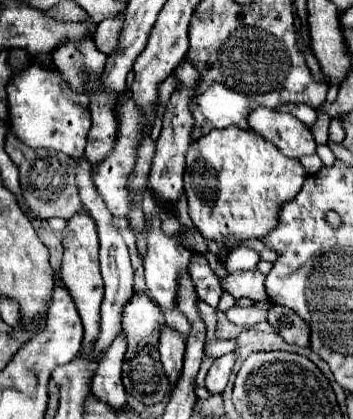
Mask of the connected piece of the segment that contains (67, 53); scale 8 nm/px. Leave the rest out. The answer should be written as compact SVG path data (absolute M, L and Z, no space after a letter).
M86 37L80 43L66 43L58 47L52 53L52 61L74 93L86 93L84 83L92 75L102 73L106 55L96 49L90 37Z

